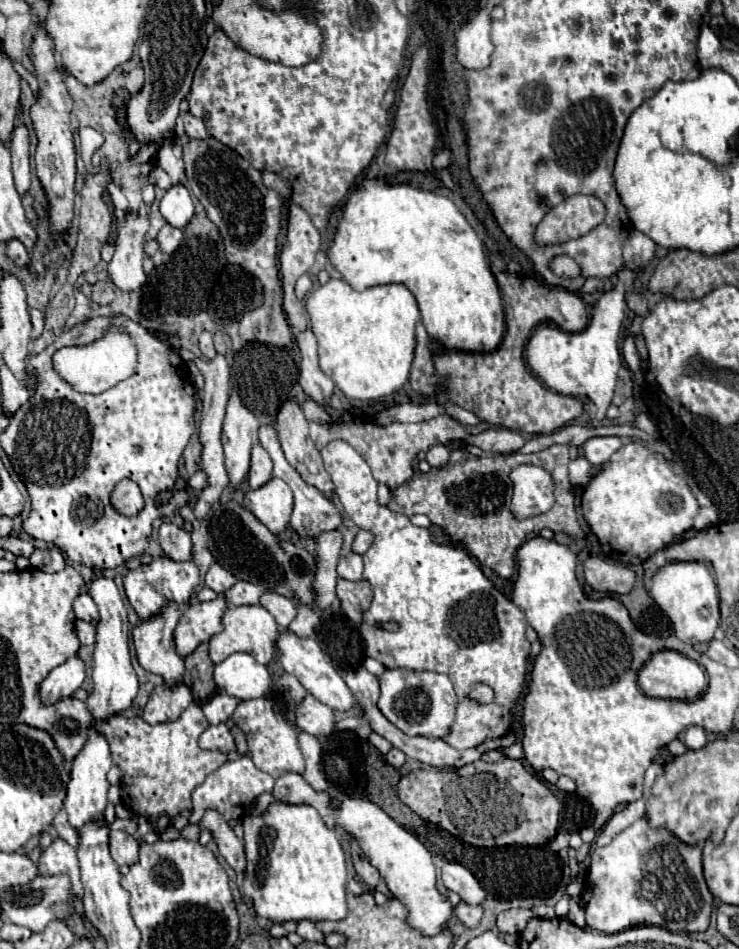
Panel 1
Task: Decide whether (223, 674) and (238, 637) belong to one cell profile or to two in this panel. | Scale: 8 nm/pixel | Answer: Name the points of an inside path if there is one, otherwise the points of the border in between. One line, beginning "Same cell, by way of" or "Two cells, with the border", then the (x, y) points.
Two cells, with the border (215, 664), (222, 663), (232, 653), (242, 652), (253, 655), (256, 661), (270, 667)

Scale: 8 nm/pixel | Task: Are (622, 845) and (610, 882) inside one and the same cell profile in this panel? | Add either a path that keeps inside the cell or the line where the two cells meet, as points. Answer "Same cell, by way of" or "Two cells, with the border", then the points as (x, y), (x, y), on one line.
Same cell, by way of (616, 864)

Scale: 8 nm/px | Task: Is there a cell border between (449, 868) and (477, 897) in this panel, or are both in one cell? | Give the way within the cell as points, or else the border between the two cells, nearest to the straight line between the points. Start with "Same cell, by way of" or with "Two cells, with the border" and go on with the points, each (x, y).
Same cell, by way of (474, 891)

